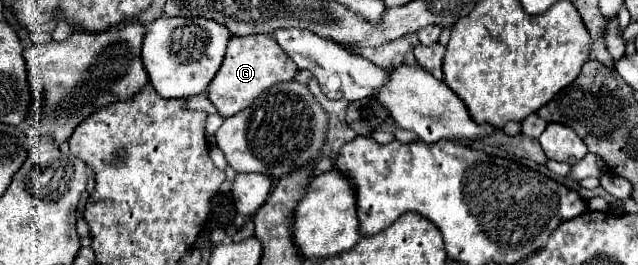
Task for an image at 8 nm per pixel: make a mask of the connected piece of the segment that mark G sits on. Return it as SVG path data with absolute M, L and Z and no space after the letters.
M257 34L257 36L245 36L245 38L233 36L227 46L225 60L217 76L213 78L213 84L209 84L207 88L207 96L215 104L219 114L227 118L247 108L263 90L271 88L273 84L293 80L295 72L297 72L297 66L293 64L293 60L285 56L285 52L269 34L265 36Z

